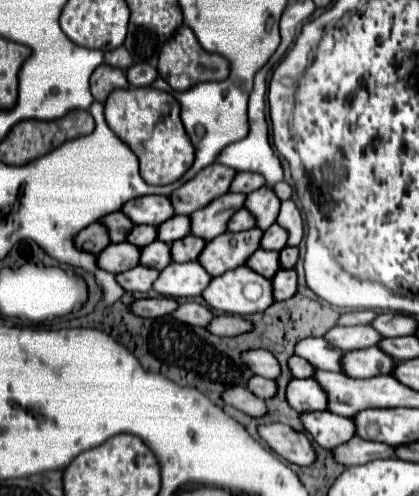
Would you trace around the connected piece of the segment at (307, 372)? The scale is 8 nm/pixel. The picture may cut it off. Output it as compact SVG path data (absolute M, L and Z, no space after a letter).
M293 356L293 358L289 360L289 368L291 368L291 372L293 372L295 378L313 378L313 376L315 376L315 366L309 364L309 362L307 362L305 358L301 358L301 356Z

